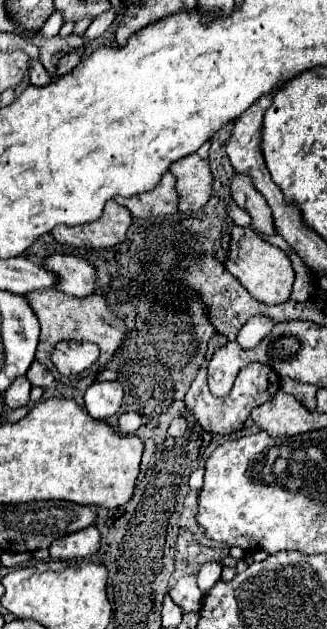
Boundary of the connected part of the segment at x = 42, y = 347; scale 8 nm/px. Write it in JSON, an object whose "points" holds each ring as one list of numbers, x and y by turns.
{"points":[[36,290,36,292,26,292,24,298,28,300,30,308,36,312,36,318,40,322,40,344,38,344,38,352,36,352,36,360,40,360,42,364,52,364,50,362,50,352,54,350,54,346,60,340,88,340,100,346,100,368,106,366,106,362,114,356,116,348,120,346,120,340,124,340,124,322,118,320,108,304,104,296,92,294,86,298,76,298,76,296,68,296,64,292,58,290]]}

